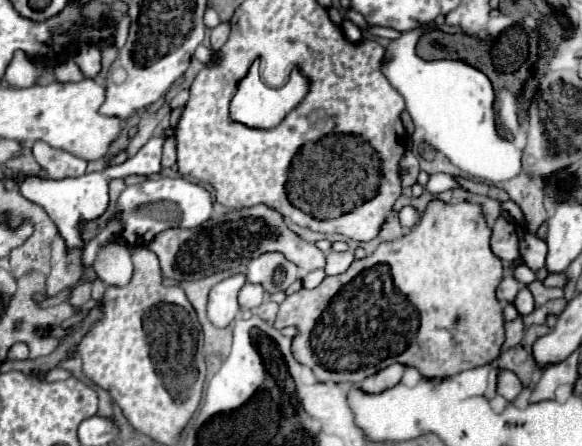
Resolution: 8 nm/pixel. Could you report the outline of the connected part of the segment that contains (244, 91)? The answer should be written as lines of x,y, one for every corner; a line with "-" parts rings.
255,61
251,65
249,73
237,85
237,91
235,91
233,99
231,99
229,117
231,117
231,121
247,125
251,129
273,129
305,99
307,93
309,93
309,79
299,69
293,69
291,79
289,79
289,83
285,87
271,89
271,87
261,83
259,73
257,73
257,61

